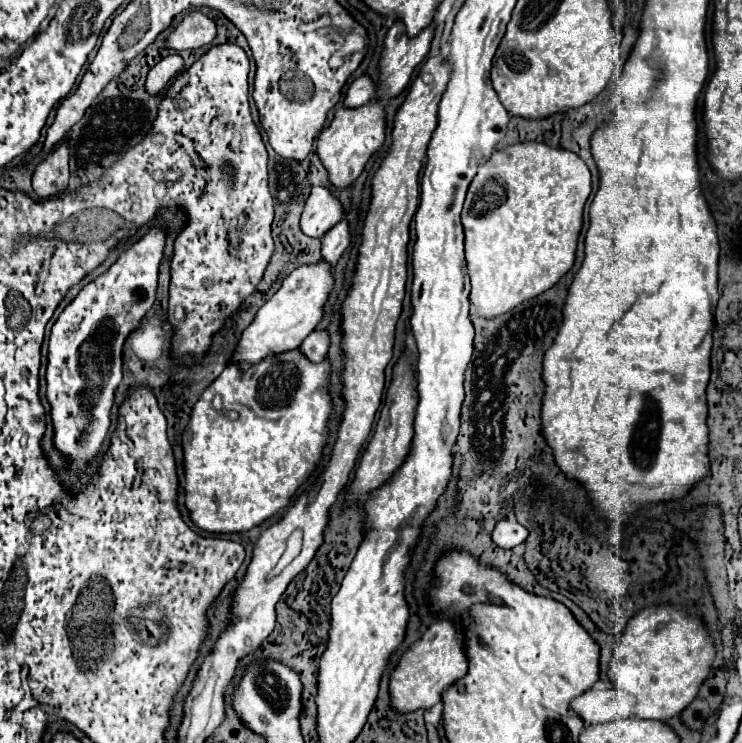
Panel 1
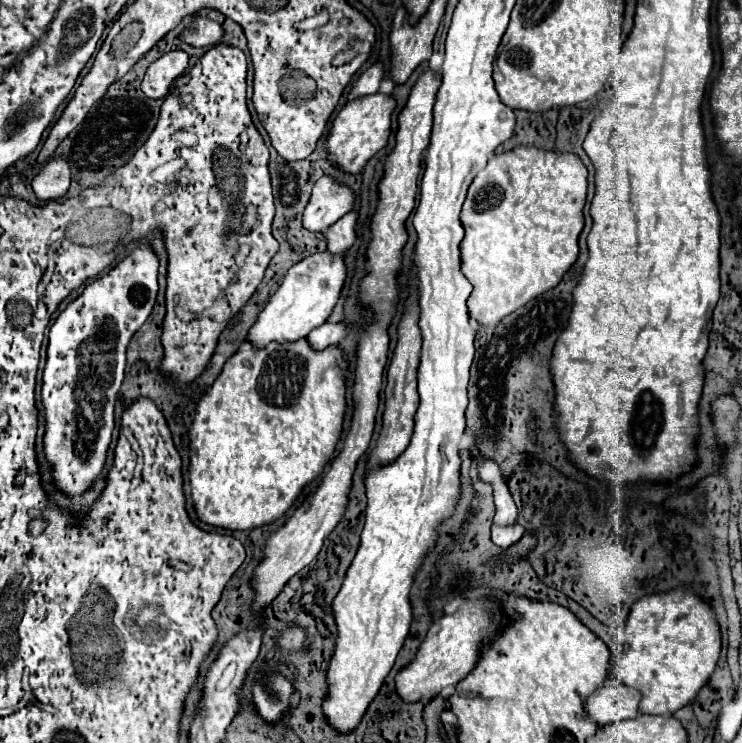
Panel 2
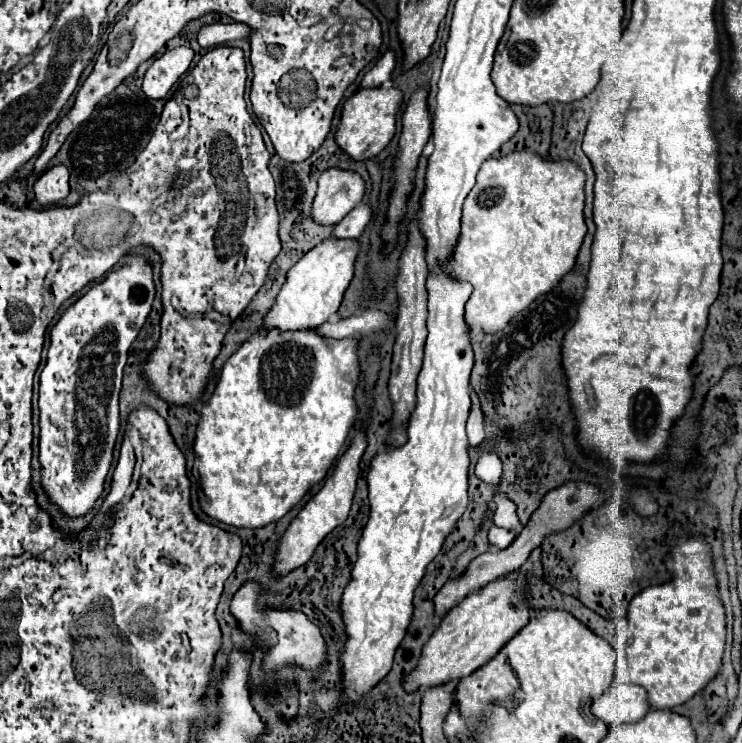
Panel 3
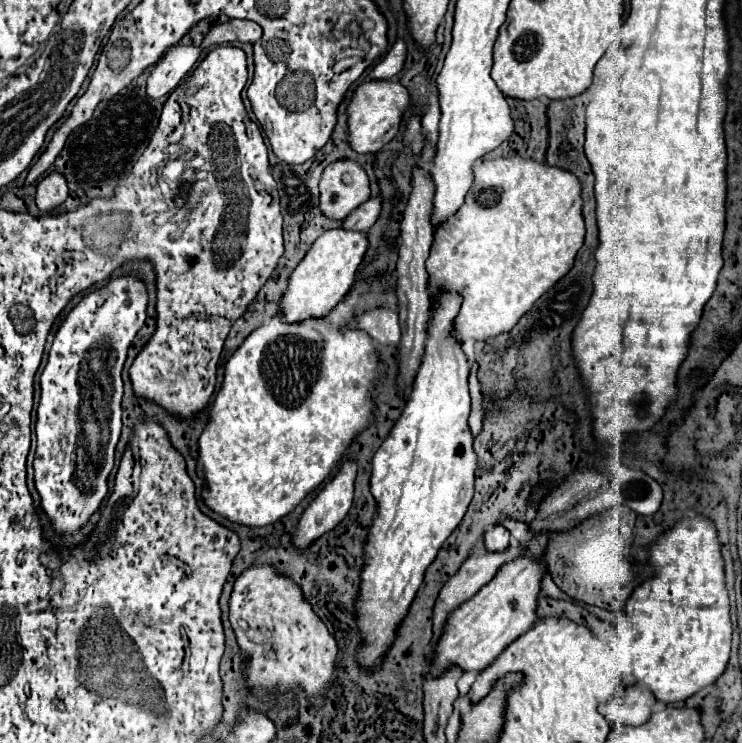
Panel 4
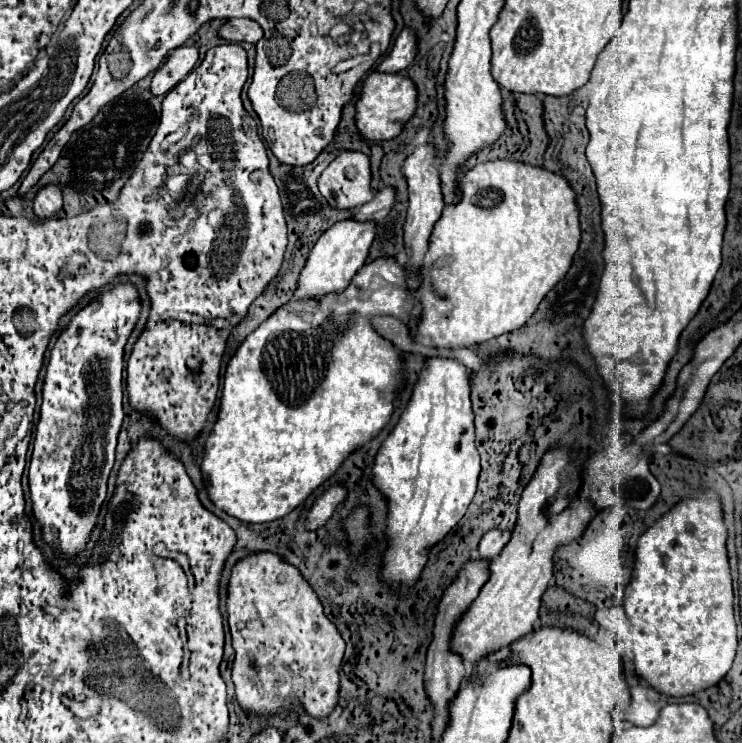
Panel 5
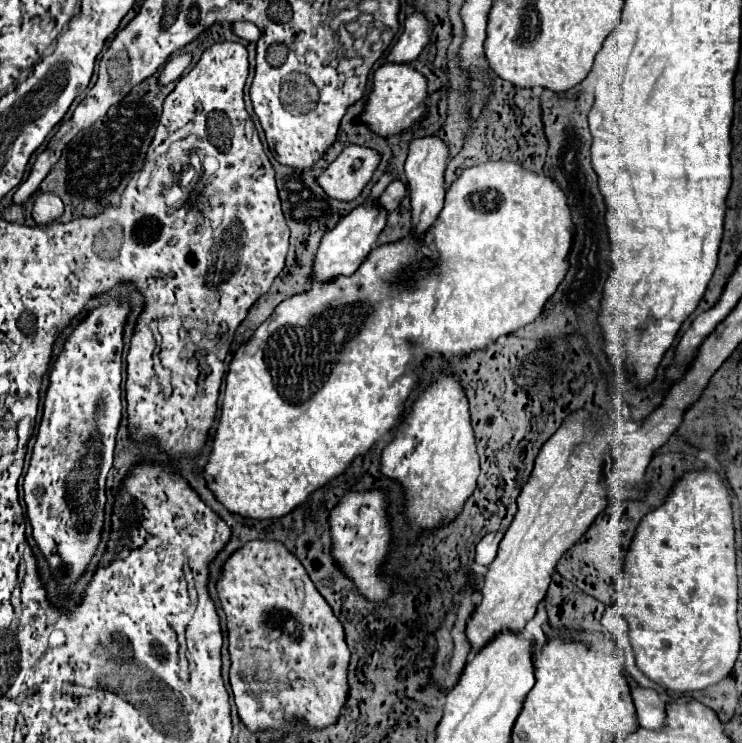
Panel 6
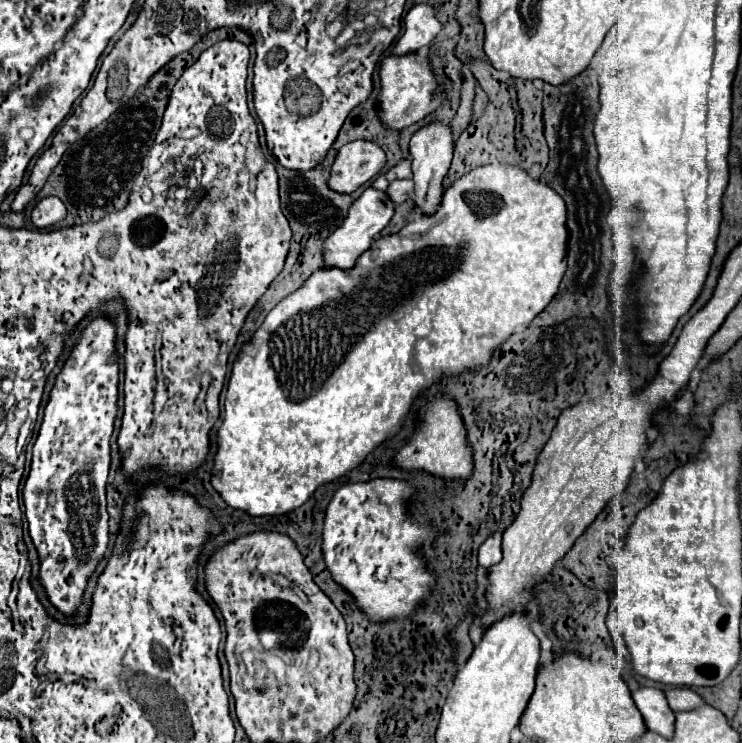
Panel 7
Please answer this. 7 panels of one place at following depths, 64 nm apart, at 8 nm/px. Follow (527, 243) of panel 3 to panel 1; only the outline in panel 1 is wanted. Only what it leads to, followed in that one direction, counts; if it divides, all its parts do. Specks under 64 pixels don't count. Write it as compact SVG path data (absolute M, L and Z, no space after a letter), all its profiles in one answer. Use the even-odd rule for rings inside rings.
M520 142L494 150L488 162L478 168L462 210L466 262L472 280L470 302L478 316L494 318L510 308L516 308L518 304L550 290L572 268L576 242L582 228L584 204L592 192L590 184L590 170L578 154L552 148L542 142ZM488 202L502 204L488 212Z

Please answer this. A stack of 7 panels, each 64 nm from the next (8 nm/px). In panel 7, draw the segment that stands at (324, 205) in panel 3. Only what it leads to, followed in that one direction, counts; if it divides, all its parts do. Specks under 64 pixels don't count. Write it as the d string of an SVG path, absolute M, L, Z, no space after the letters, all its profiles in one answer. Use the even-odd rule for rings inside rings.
M354 140L340 148L326 184L338 194L352 194L356 188L372 180L384 162L386 154L378 144Z

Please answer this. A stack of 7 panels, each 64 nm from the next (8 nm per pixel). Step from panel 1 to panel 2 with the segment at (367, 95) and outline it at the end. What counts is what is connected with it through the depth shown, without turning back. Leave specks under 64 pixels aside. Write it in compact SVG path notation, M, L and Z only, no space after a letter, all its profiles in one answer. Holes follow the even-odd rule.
M376 64L376 66L370 66L366 72L362 72L362 76L354 82L350 94L348 94L348 100L356 100L356 98L362 98L362 96L370 96L370 94L376 94L378 92L378 86L380 86L380 80L384 76L384 70L382 70L382 64Z

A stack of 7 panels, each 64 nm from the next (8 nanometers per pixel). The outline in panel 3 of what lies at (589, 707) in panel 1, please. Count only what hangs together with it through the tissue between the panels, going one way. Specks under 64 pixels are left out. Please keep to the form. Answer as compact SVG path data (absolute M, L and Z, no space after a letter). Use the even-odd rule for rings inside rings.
M612 684L608 692L592 702L592 714L610 724L638 722L650 710L648 696L642 686Z

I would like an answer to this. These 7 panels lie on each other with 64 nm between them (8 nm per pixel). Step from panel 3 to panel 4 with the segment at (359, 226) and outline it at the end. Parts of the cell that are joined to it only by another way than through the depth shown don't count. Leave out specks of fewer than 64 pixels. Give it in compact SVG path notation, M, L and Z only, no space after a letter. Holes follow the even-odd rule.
M370 198L368 202L360 204L360 208L352 210L344 222L342 228L344 230L356 230L356 232L366 232L378 218L380 214L380 198Z

